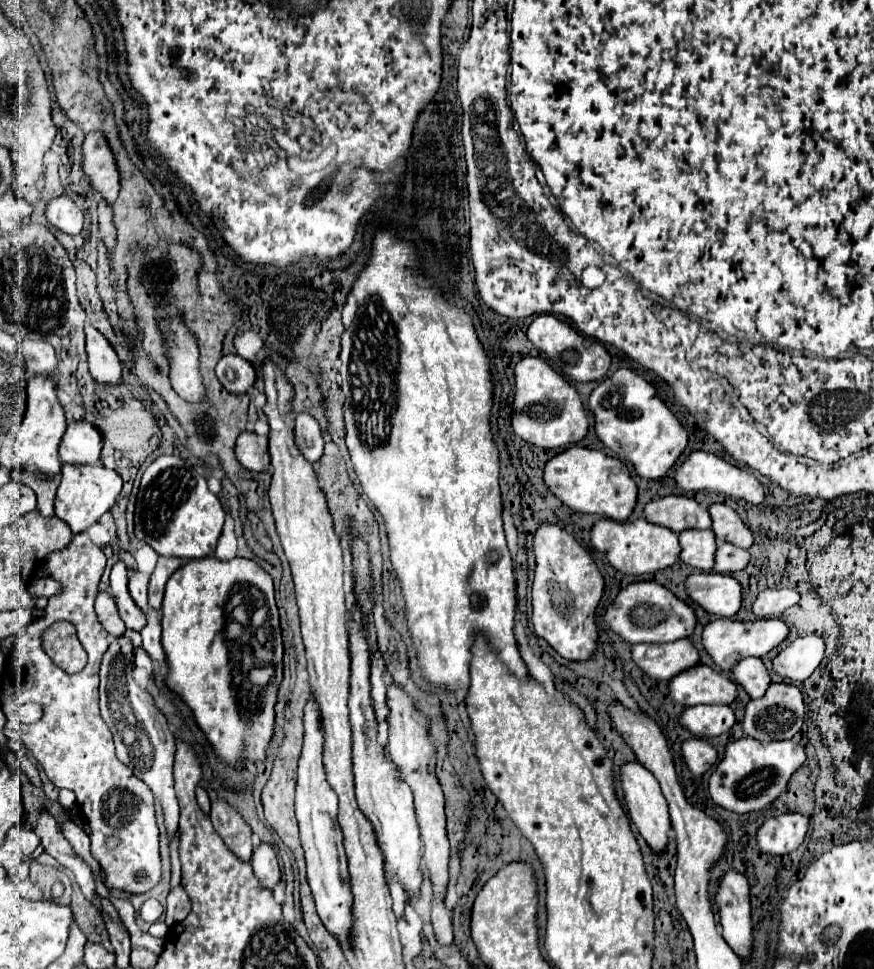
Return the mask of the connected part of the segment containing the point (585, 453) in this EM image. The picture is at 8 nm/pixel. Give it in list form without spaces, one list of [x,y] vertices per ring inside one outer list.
[[[571,446],[553,456],[545,466],[545,484],[569,508],[583,514],[599,514],[617,522],[625,522],[637,504],[637,484],[629,468],[615,456],[601,450]]]

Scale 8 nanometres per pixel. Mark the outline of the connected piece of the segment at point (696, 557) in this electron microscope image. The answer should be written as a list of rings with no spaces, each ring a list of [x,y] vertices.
[[[685,530],[679,534],[681,544],[681,560],[699,570],[713,570],[715,564],[715,534],[713,530]]]

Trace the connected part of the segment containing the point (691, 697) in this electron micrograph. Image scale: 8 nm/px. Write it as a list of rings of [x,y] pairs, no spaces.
[[[697,664],[669,682],[669,696],[681,706],[731,704],[737,698],[737,686],[711,666]]]

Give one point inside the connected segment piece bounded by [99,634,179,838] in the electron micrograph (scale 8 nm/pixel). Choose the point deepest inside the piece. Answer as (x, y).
(144, 742)

